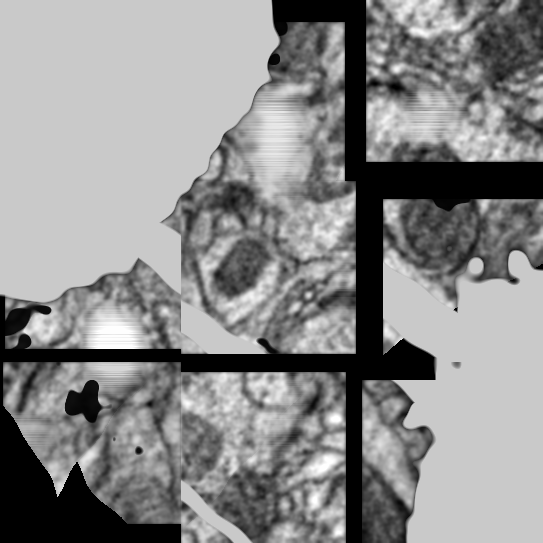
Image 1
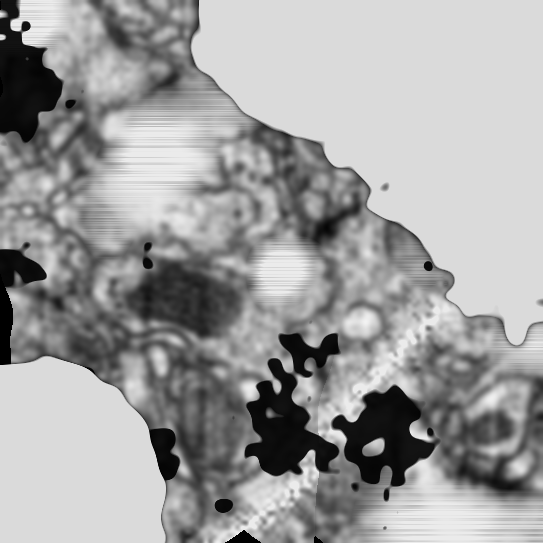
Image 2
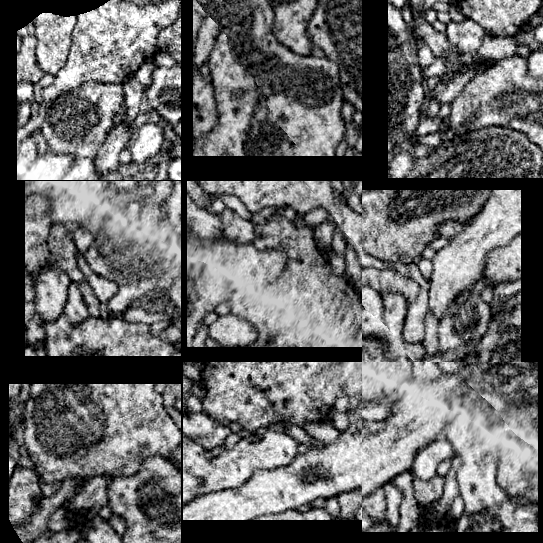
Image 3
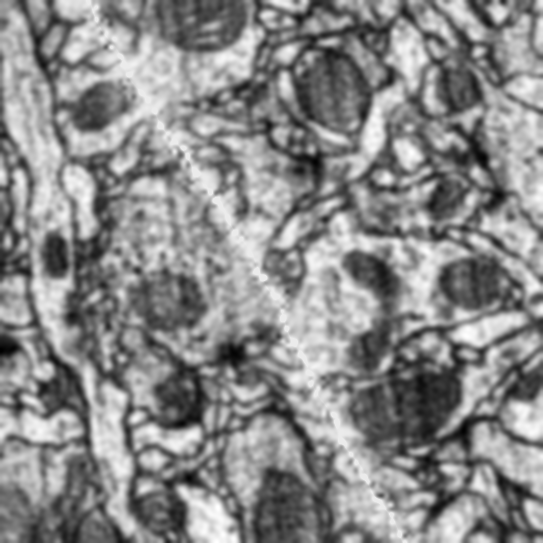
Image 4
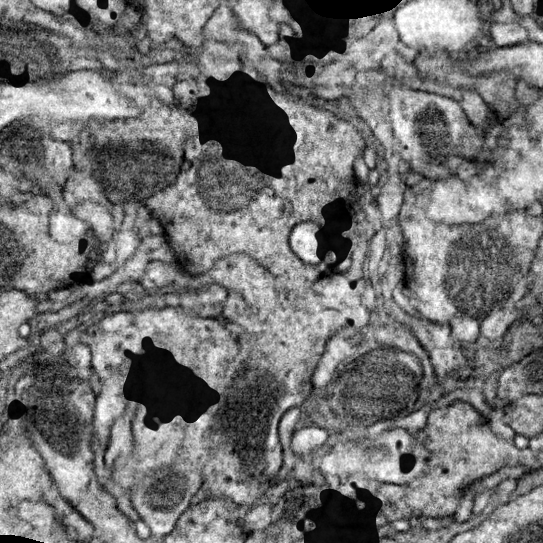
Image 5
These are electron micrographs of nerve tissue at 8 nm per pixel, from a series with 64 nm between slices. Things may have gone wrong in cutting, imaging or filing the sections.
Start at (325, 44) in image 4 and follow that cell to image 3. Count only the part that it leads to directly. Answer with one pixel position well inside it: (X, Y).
(82, 241)

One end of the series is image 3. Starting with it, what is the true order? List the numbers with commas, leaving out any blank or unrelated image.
3, 4, 1, 5, 2

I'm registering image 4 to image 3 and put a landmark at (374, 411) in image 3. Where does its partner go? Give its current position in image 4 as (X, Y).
(111, 337)

